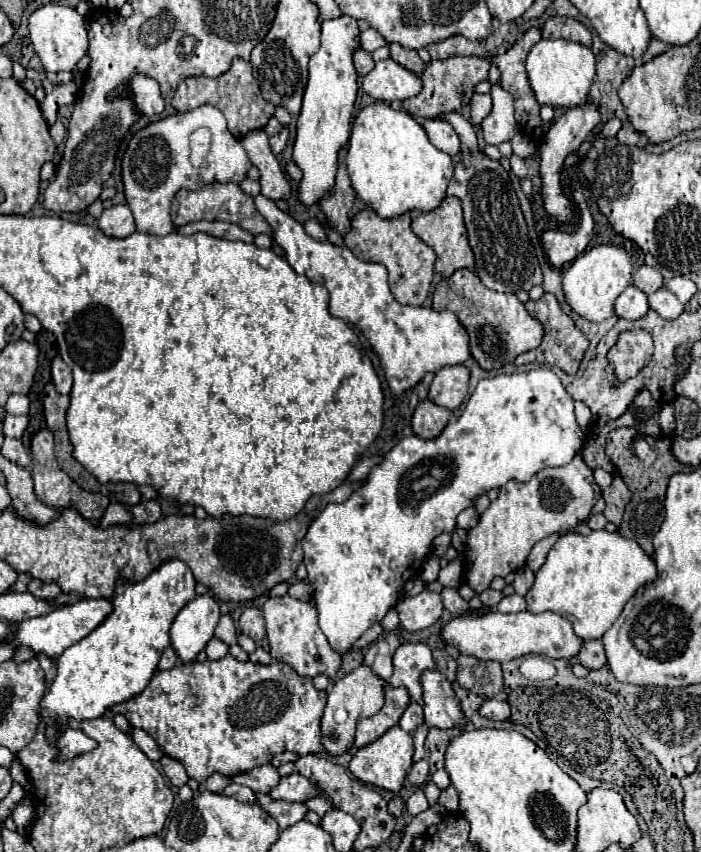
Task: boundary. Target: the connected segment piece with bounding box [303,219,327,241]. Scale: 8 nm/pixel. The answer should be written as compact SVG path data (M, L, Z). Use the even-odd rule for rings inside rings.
M309 219L303 227L305 227L305 231L307 231L313 239L317 239L317 241L325 241L325 239L327 239L327 235L325 235L323 227L321 227L315 219Z

